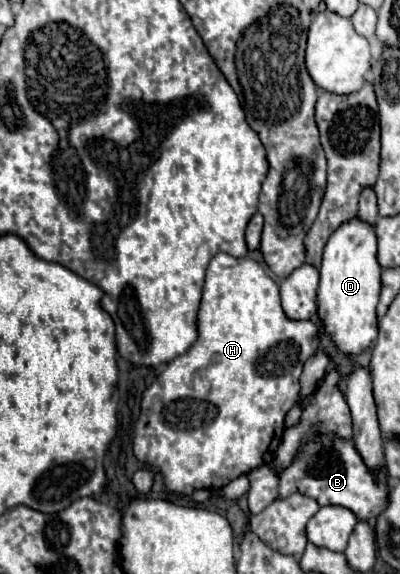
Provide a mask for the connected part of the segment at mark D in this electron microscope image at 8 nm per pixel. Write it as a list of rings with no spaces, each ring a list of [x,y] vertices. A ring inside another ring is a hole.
[[[359,218],[343,222],[343,226],[339,226],[325,244],[323,264],[319,272],[319,318],[337,348],[349,356],[355,356],[377,338],[375,306],[379,302],[381,290],[381,266],[377,262],[375,226],[359,222]]]

